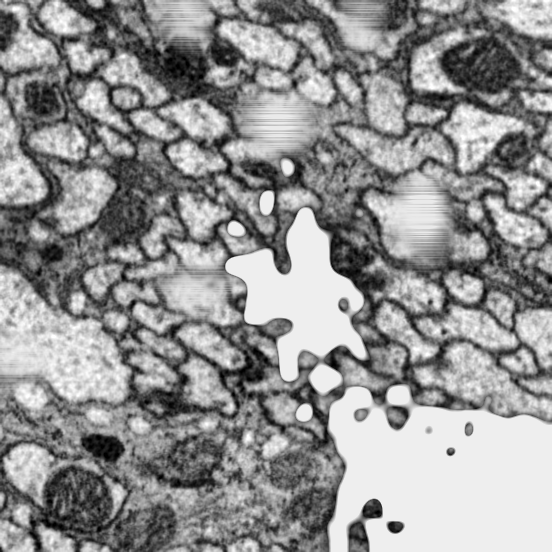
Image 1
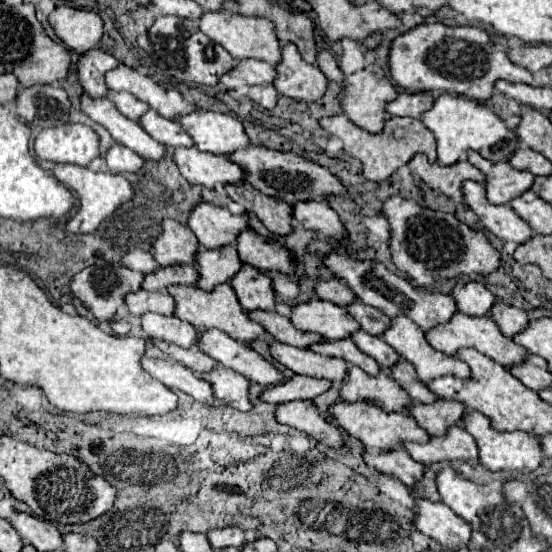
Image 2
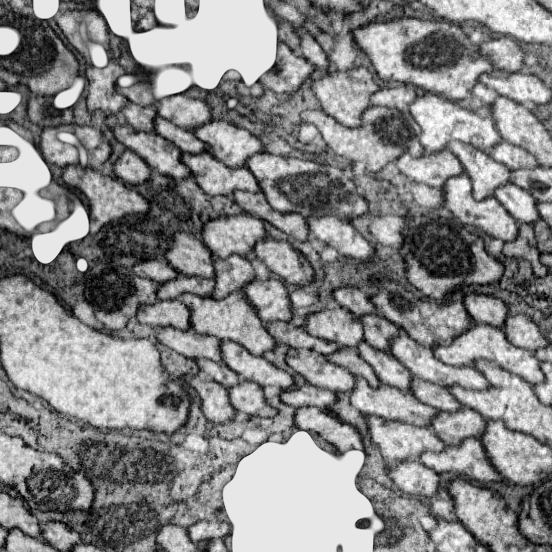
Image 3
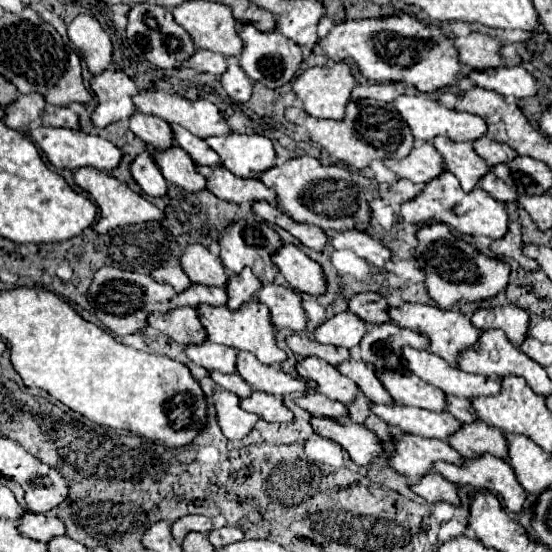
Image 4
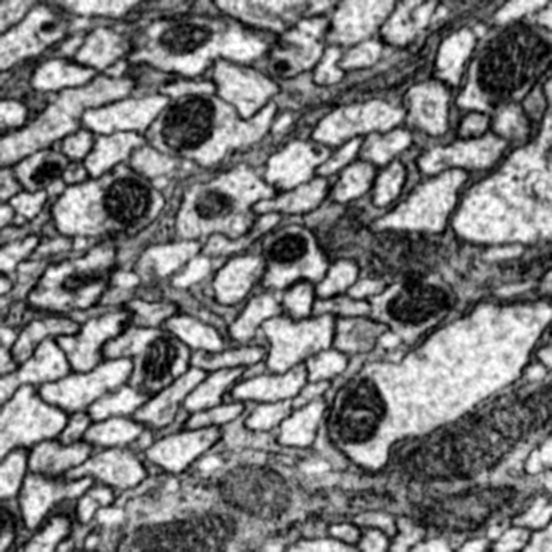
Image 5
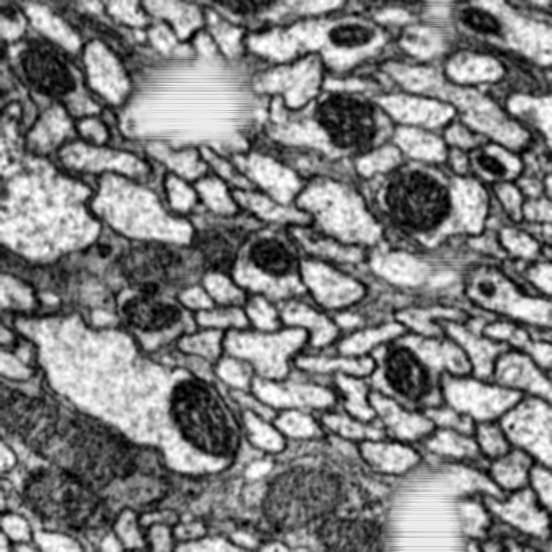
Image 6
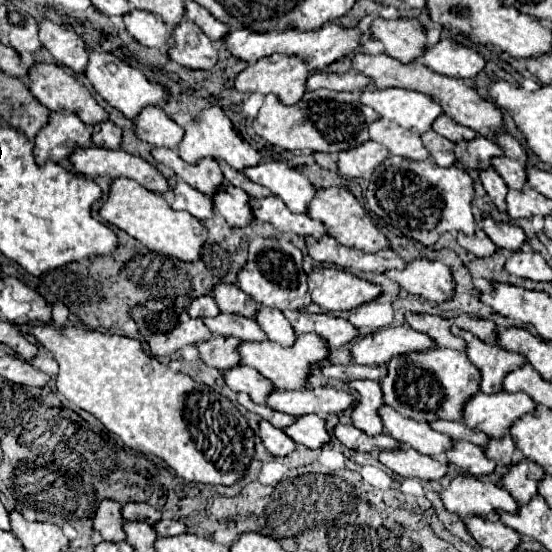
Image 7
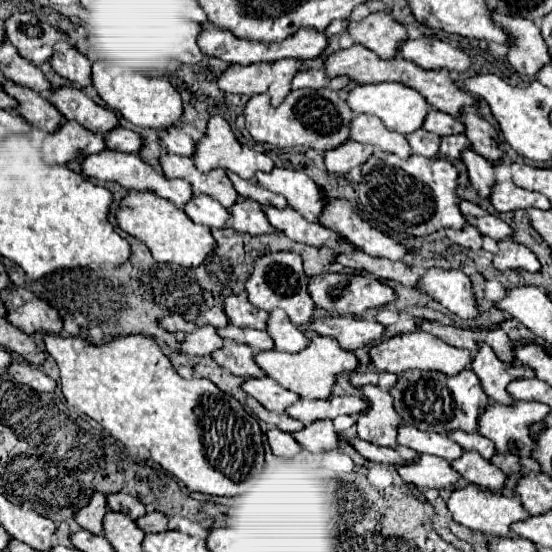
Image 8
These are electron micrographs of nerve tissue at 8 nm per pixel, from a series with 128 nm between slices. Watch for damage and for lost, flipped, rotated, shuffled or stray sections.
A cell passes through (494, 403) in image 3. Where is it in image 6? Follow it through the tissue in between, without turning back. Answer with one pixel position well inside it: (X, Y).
(534, 427)

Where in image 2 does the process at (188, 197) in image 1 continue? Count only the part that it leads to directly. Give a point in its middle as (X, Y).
(215, 227)

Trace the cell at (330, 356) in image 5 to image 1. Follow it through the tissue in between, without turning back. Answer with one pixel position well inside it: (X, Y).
(155, 318)

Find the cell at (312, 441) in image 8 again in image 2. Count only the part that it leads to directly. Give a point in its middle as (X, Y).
(232, 390)

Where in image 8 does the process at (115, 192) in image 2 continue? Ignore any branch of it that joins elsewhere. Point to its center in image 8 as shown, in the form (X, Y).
(173, 239)

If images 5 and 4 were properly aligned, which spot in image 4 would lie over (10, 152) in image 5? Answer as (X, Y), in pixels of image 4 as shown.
(541, 152)

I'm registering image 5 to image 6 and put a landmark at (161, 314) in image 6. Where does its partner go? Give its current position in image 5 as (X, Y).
(390, 314)

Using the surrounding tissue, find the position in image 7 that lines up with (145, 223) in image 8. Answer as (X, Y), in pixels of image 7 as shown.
(145, 223)

